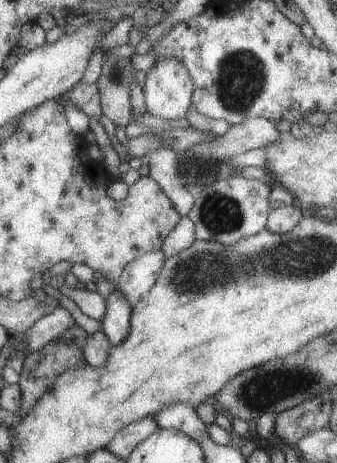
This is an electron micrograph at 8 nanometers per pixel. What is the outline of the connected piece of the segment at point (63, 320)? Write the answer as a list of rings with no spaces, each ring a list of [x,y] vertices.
[[[60,306],[52,313],[42,316],[32,327],[27,329],[27,345],[20,351],[28,352],[40,349],[45,343],[58,340],[61,335],[75,325],[74,317],[68,309]]]

